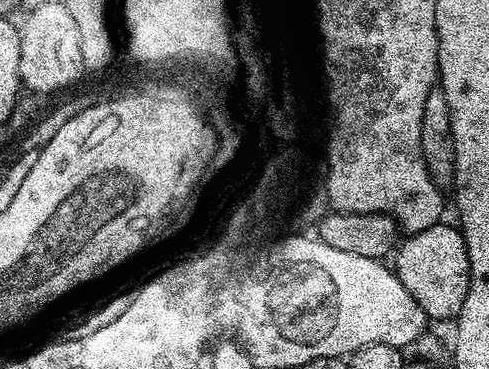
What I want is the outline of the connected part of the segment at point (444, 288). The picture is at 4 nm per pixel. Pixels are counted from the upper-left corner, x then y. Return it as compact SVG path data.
M439 224L419 234L409 235L397 247L396 257L392 262L400 284L408 288L412 300L420 304L420 308L430 320L457 319L459 312L464 308L464 300L470 287L470 261L466 241L457 225L446 225Z

